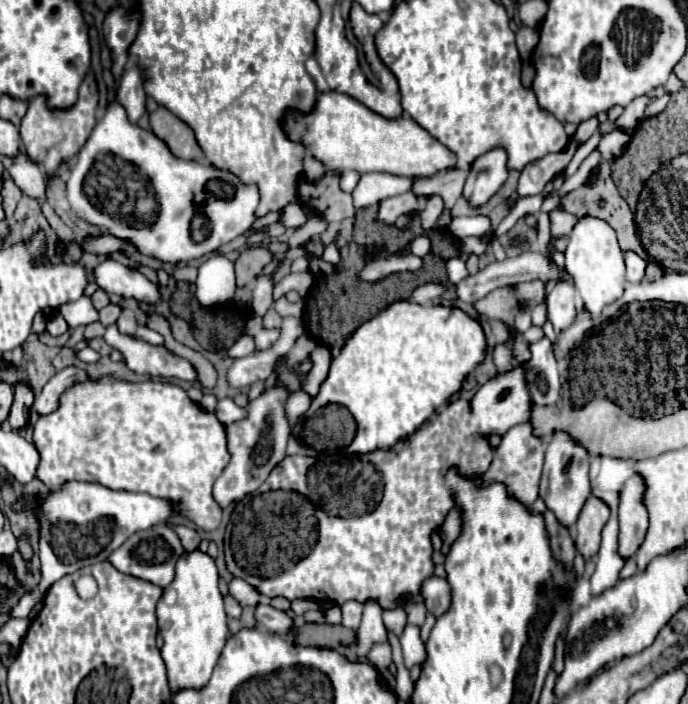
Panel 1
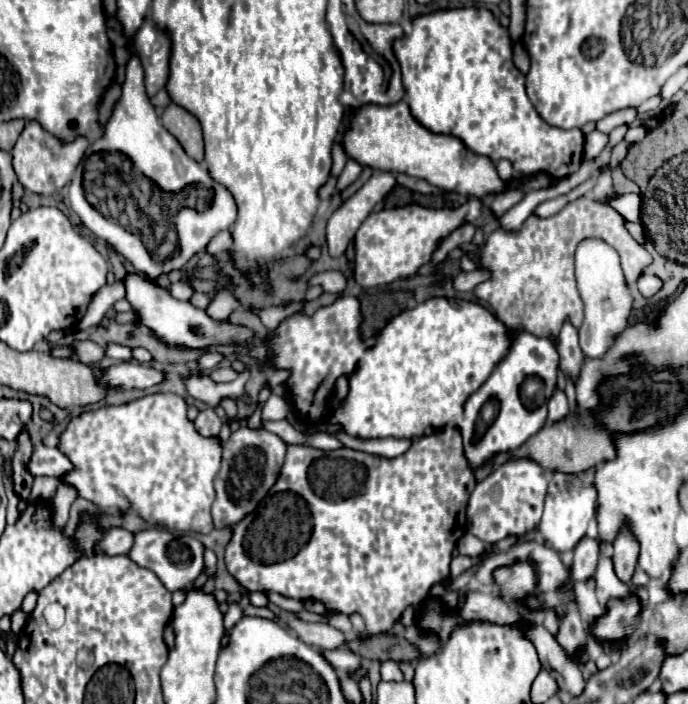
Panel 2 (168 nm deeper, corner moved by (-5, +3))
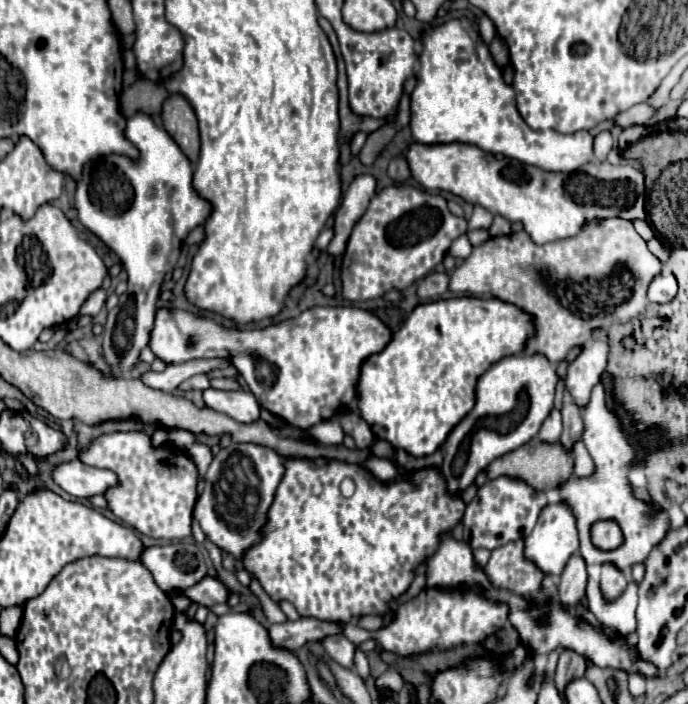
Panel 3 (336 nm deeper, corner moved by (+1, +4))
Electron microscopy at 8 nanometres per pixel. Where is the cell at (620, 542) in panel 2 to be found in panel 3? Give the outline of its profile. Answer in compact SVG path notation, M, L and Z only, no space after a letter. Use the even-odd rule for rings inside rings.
M612 564L610 566L602 566L602 580L600 580L600 590L606 602L612 602L616 598L622 596L622 592L626 590L626 580L622 576L620 570L616 570Z

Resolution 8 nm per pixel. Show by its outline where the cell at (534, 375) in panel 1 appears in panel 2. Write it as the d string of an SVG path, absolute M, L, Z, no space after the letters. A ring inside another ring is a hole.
M554 389L550 401L548 401L548 421L558 421L568 413L568 397L564 391Z

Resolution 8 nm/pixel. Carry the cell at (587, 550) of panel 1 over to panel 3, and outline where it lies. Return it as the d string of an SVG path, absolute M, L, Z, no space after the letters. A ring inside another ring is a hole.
M574 554L570 558L570 562L566 564L562 576L560 576L560 584L558 584L558 602L566 608L566 610L576 610L584 598L584 590L586 590L586 564L582 562L582 558L578 554Z

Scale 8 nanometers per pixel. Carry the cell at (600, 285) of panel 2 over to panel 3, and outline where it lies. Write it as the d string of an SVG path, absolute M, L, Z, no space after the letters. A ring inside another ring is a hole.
M594 330L594 342L582 348L580 356L566 370L566 388L580 410L586 408L592 388L606 370L608 340L604 330Z

